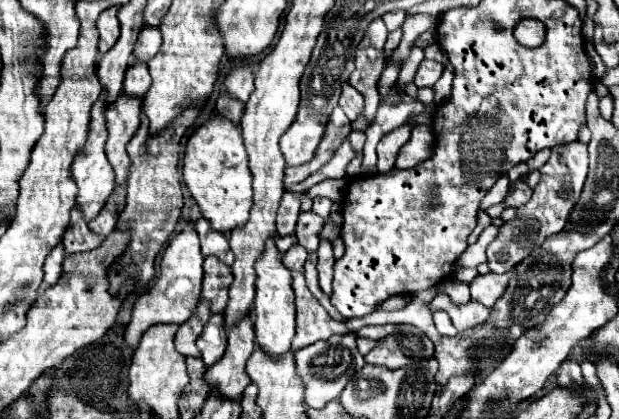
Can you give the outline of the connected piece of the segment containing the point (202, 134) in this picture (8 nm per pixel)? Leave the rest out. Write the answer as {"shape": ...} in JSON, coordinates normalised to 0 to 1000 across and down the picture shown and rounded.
{"shape":[[[355,272],[339,277],[300,339],[297,358],[297,434],[323,492],[326,516],[355,554],[372,554],[397,535],[407,496],[407,420],[401,406],[401,372],[388,305]]]}

